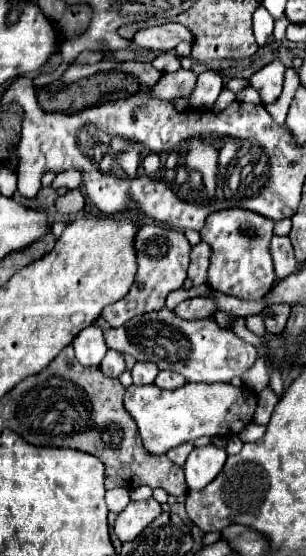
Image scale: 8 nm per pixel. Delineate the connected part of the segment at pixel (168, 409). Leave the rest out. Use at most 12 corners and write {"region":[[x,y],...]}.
{"region":[[232,384],[126,388],[150,454],[236,436],[256,394]]}

